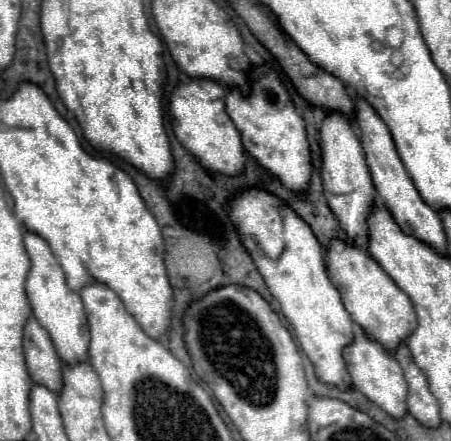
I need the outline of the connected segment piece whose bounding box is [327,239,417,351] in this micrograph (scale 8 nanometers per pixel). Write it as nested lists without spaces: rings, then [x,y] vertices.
[[[333,239],[327,249],[327,273],[331,283],[339,289],[343,305],[353,321],[385,349],[395,351],[397,345],[417,327],[417,317],[409,297],[395,285],[395,281],[381,269],[381,265],[377,265],[365,247],[353,247],[347,241]]]

